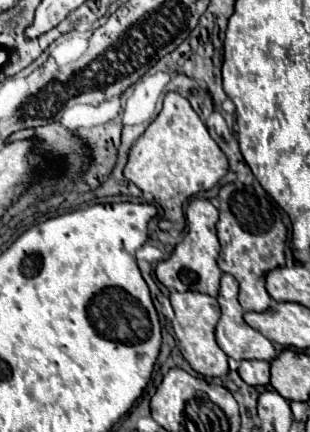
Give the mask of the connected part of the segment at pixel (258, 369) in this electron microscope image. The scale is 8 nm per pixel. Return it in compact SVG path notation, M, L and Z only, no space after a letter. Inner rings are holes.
M242 360L238 374L250 386L268 386L270 384L270 362L266 362L266 360Z

